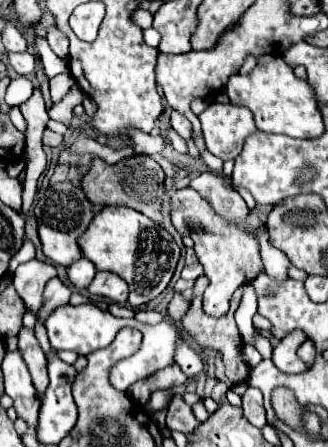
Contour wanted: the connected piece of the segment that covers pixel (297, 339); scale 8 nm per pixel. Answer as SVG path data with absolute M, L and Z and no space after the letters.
M292 332L288 338L280 340L280 344L272 352L272 362L278 366L278 370L286 374L300 374L306 370L306 364L296 356L296 348L304 342L304 334Z

